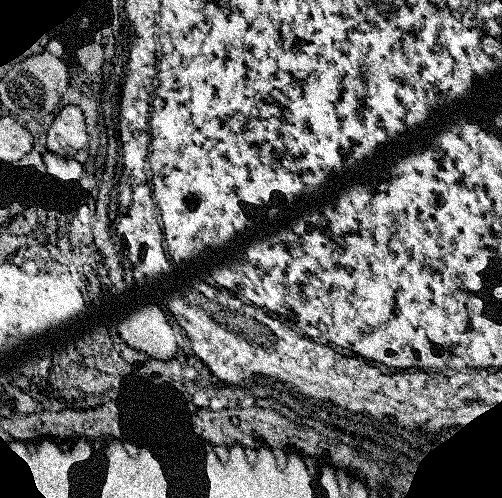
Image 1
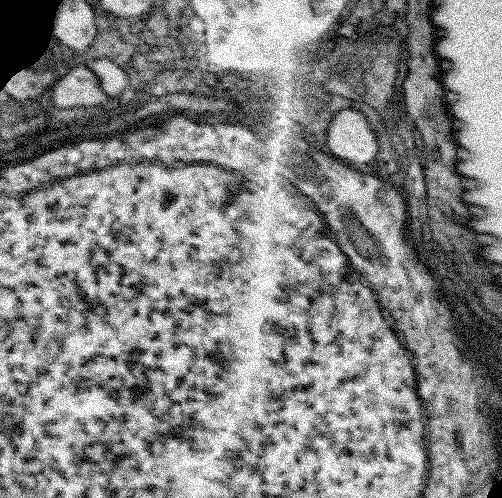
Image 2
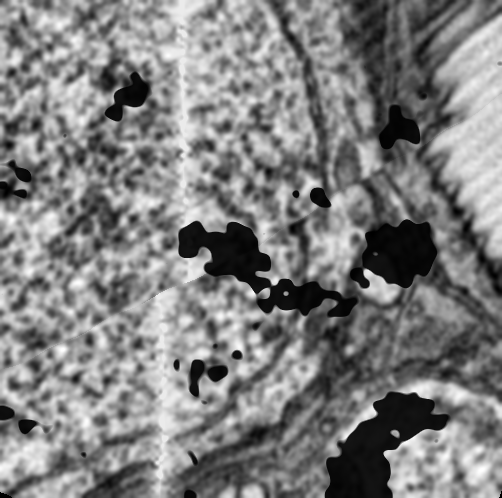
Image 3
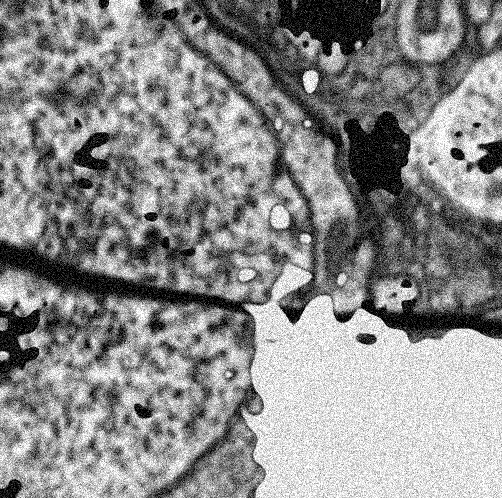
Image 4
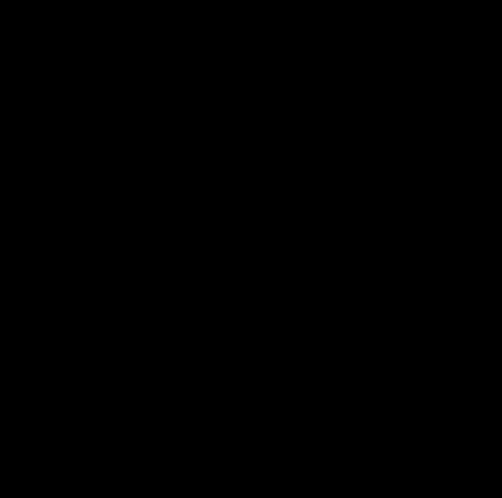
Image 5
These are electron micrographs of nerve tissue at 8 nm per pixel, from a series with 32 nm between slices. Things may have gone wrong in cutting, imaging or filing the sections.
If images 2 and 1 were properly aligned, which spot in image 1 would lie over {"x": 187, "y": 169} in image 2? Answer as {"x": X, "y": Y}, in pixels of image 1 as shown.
{"x": 167, "y": 231}

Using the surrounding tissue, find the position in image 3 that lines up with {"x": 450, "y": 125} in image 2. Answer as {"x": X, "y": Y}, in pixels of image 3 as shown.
{"x": 458, "y": 223}

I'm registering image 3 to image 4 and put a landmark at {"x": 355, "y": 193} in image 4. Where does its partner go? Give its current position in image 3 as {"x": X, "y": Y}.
{"x": 316, "y": 388}

